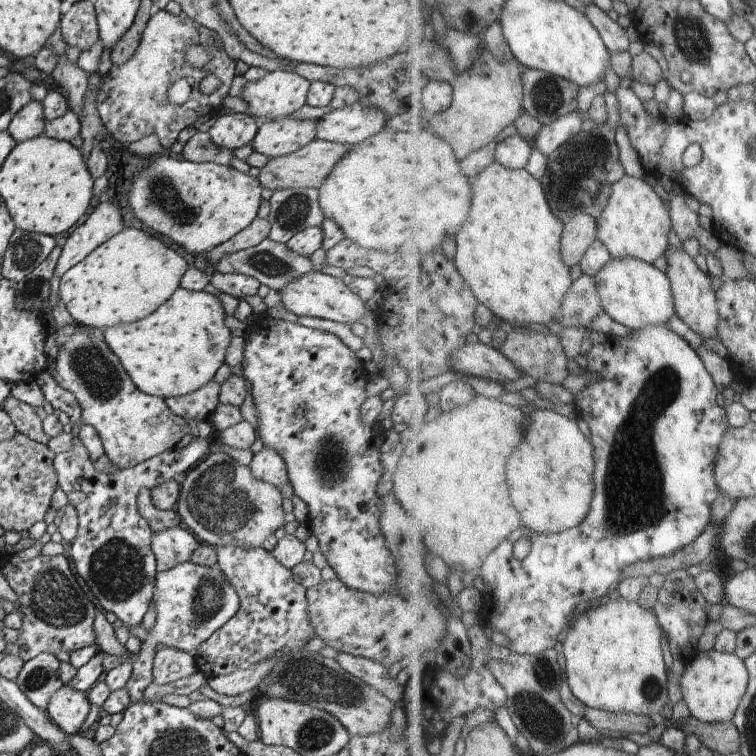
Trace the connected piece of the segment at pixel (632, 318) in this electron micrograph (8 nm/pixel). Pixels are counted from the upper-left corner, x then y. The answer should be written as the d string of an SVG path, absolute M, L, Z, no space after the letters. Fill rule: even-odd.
M616 259L596 277L606 312L618 323L636 331L652 325L667 325L679 315L671 276L656 264L641 259Z

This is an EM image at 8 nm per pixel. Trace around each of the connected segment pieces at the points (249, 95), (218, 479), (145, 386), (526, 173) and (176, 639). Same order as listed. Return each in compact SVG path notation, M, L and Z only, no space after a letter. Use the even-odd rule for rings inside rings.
M288 70L270 71L258 81L248 82L243 88L240 97L248 103L250 114L266 117L268 119L280 119L300 110L307 104L309 87L311 82L302 76Z
M227 453L208 454L179 481L176 512L182 526L194 533L199 543L253 550L263 547L266 540L286 524L280 492L272 484L256 479L249 466L240 466Z
M179 287L152 315L131 324L109 327L104 330L104 337L132 383L145 394L165 400L198 391L211 382L218 369L225 364L225 355L231 344L232 334L225 326L224 316L222 303L216 296Z
M498 160L479 175L472 177L475 186L475 204L472 220L466 223L458 236L458 266L476 292L480 301L500 319L513 326L557 320L563 312L565 299L577 282L574 270L563 254L563 239L568 222L560 219L552 209L544 184L528 168L512 169Z
M187 561L155 577L154 608L156 624L150 628L145 646L155 648L164 644L195 656L200 646L208 641L240 609L240 598L227 577L215 565L196 565Z

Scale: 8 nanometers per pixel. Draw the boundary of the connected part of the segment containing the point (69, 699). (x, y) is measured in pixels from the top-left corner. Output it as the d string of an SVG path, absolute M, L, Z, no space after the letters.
M66 685L52 696L47 714L53 724L56 724L66 735L76 735L82 728L90 708L91 703L86 693L70 689Z

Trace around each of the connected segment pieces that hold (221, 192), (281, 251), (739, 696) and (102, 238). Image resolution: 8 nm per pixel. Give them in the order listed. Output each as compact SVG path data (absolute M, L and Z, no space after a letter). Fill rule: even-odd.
M167 153L151 156L148 166L138 170L128 192L128 204L146 228L199 255L250 226L257 217L262 190L257 178L230 165L178 160Z
M264 240L257 246L227 255L214 265L217 273L241 273L256 278L261 285L268 289L282 291L291 281L316 271L309 257L304 257L290 251L284 243Z
M717 649L704 651L692 664L686 665L681 684L684 700L691 709L693 717L706 723L734 721L739 714L740 706L748 695L752 674L747 660L737 653L726 653Z
M113 201L100 203L88 216L88 220L68 238L61 251L55 276L62 276L76 264L84 261L96 248L113 238L123 230L123 219L119 206Z

